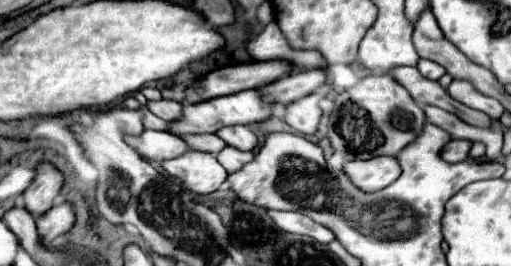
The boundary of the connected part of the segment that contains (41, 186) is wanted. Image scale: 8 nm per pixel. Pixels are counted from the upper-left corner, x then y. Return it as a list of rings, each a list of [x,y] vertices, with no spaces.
[[[48,163],[38,165],[34,183],[22,195],[26,209],[34,217],[44,215],[54,205],[54,199],[58,197],[60,189],[62,189],[62,173]]]

